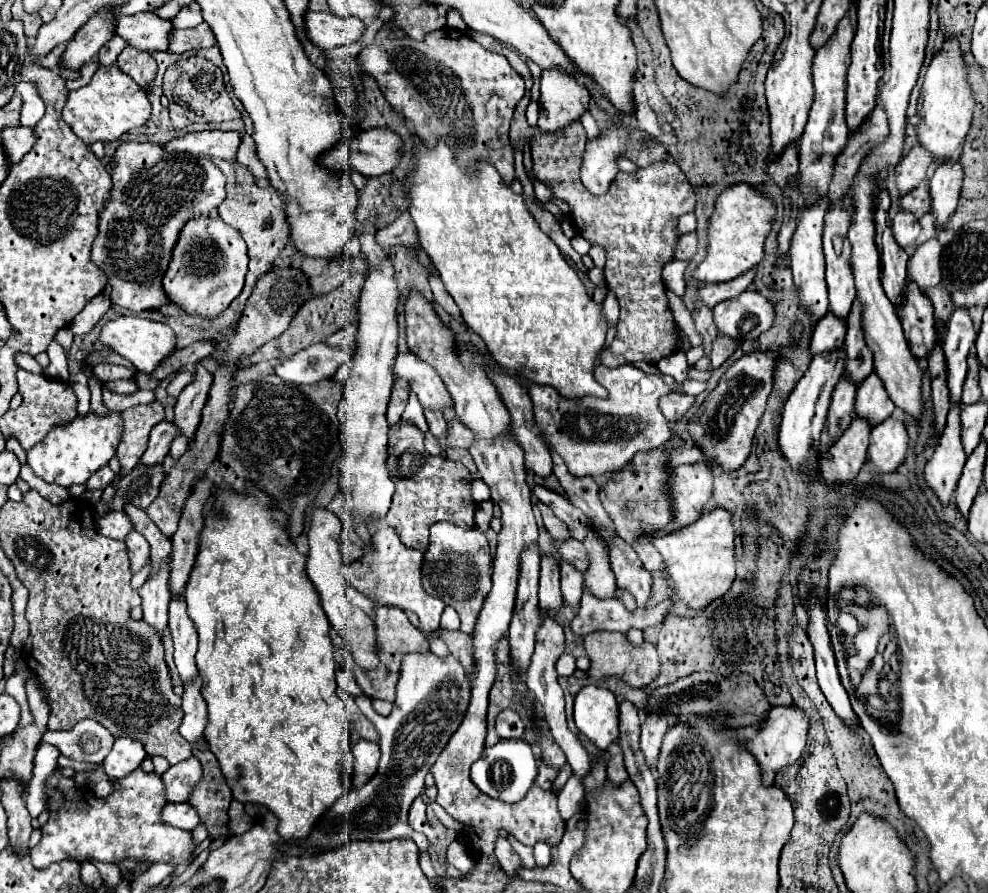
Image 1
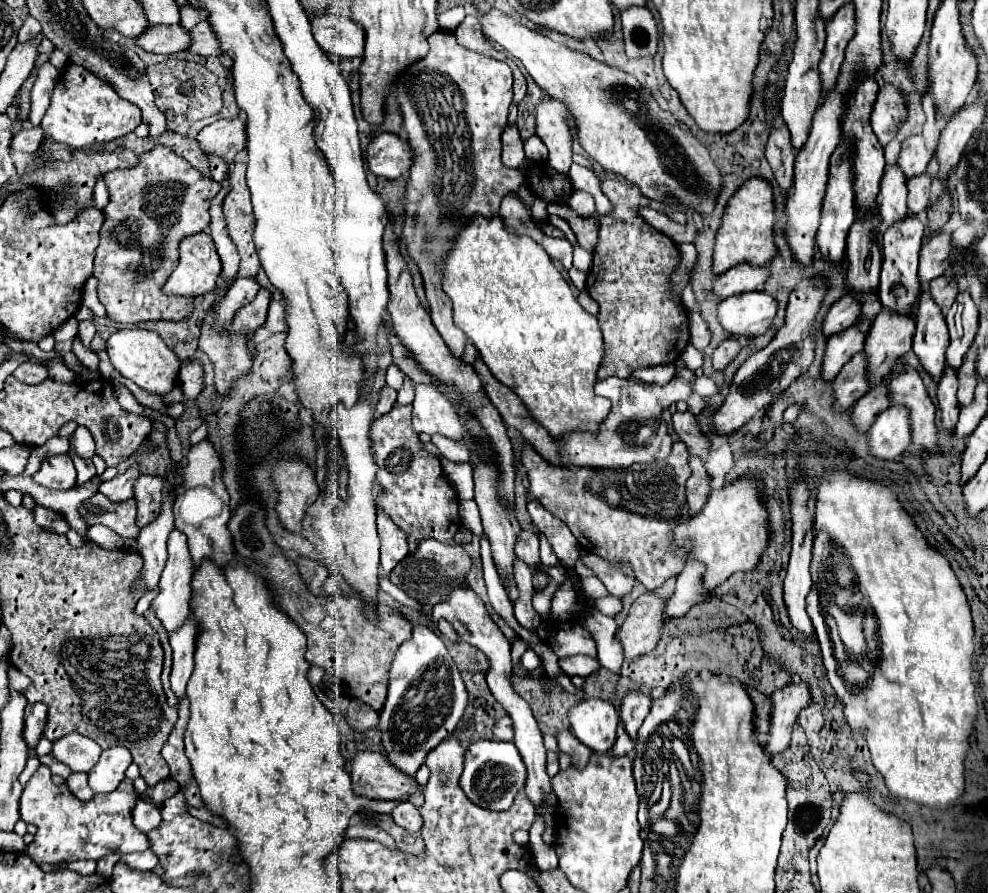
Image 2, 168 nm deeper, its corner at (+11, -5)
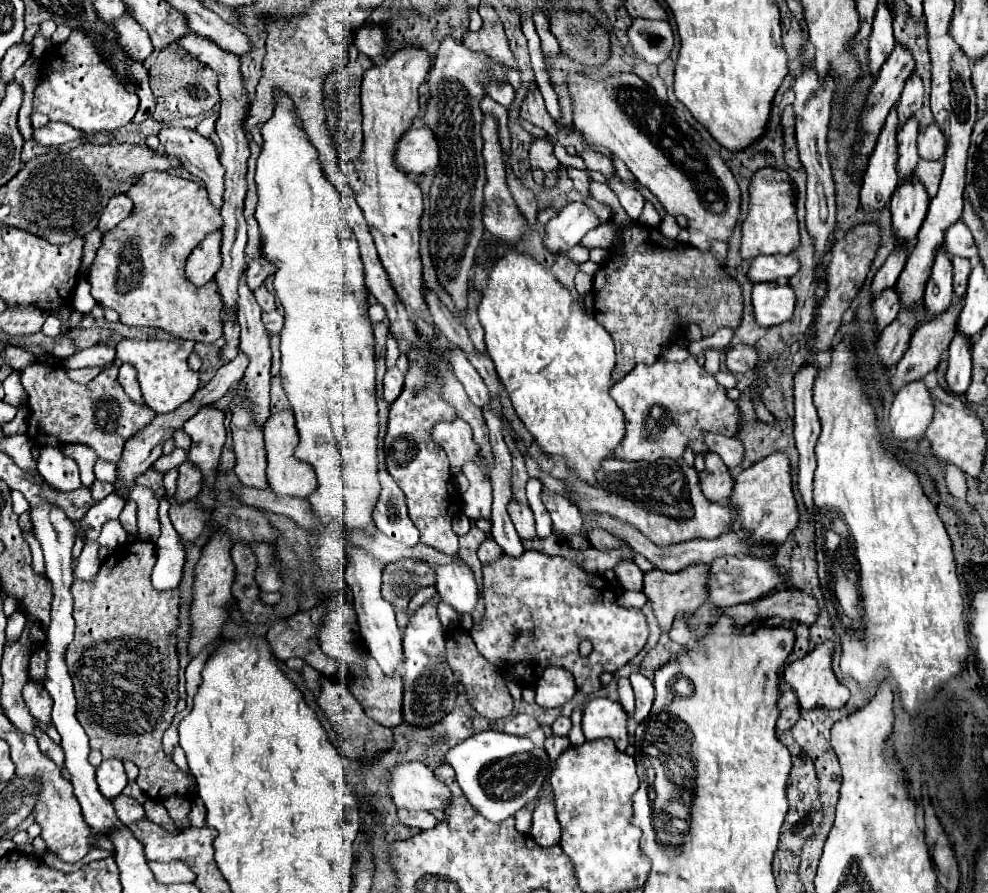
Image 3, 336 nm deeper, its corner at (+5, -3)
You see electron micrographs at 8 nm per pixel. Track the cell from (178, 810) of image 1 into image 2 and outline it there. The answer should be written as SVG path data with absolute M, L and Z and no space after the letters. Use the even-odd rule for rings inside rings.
M138 799L136 805L132 807L132 819L134 819L134 825L142 833L148 833L150 829L156 829L158 827L158 821L162 821L160 811L154 805L144 803L142 799Z

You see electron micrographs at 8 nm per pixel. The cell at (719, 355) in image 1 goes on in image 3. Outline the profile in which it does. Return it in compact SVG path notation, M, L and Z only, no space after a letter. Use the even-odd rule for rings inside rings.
M746 343L732 345L726 351L726 367L730 373L746 373L756 365L756 349Z

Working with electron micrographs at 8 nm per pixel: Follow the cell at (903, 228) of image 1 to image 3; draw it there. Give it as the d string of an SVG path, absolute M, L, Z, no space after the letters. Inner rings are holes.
M908 119L902 129L898 131L898 163L896 171L900 181L908 181L916 169L918 163L918 151L916 151L916 135L918 135L918 119Z

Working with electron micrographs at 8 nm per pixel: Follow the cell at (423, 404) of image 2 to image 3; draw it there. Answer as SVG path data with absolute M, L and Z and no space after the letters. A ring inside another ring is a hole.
M460 417L436 423L436 427L432 429L432 439L446 451L452 467L462 467L466 461L480 465L478 447L472 441L472 431Z

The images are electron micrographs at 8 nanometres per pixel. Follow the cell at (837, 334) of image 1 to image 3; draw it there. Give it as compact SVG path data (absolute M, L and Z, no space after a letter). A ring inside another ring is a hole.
M892 251L892 253L890 253L890 257L888 257L886 263L882 265L882 269L880 269L880 271L874 275L874 279L872 279L872 289L870 289L872 297L876 297L876 295L880 295L882 291L886 291L888 287L894 287L894 285L896 285L898 275L900 275L900 271L904 269L906 257L908 257L906 251Z

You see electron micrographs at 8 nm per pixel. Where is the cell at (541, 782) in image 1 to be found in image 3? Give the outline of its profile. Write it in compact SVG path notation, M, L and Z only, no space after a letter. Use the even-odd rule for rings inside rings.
M552 735L544 741L544 747L546 747L546 753L548 753L550 761L556 761L560 757L560 753L564 753L570 747L570 741L568 741L568 737Z

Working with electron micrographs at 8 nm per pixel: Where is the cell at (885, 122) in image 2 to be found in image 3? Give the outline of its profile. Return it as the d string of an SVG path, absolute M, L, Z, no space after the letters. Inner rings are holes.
M914 73L908 83L904 85L902 97L896 105L898 111L898 127L902 127L910 117L914 117L920 109L922 109L922 99L924 99L924 87L922 87L922 79Z

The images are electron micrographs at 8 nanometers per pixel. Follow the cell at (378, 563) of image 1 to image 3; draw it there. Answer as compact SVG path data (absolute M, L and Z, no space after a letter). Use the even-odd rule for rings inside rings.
M380 469L378 477L382 485L382 493L374 507L374 523L378 531L386 533L392 541L414 547L418 543L418 529L408 517L402 489L386 469Z

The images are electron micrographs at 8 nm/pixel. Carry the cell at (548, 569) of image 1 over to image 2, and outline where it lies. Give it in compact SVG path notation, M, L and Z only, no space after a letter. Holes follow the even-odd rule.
M520 529L518 539L516 539L516 545L514 545L514 551L534 571L534 565L540 563L540 555L538 555L538 535L532 529Z

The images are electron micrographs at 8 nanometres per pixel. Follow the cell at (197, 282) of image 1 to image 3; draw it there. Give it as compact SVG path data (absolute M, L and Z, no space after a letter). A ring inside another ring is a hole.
M220 231L206 235L206 239L188 255L186 259L186 277L192 285L202 287L204 283L212 281L216 271L222 265L220 257Z

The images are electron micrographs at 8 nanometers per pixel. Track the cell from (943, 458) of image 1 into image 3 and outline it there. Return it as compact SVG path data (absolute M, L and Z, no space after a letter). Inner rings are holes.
M954 335L950 347L948 347L948 371L946 371L946 383L948 389L954 395L962 395L970 385L970 371L972 371L972 359L970 359L970 345L962 335Z

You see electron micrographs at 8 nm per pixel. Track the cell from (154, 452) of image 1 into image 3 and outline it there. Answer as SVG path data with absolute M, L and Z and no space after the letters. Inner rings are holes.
M110 493L110 495L104 497L102 501L98 501L98 503L84 515L84 519L80 521L80 529L84 529L86 539L98 543L98 535L100 535L100 531L102 531L102 525L104 525L108 519L118 519L118 515L122 513L124 505L126 505L126 499L120 497L118 493Z

